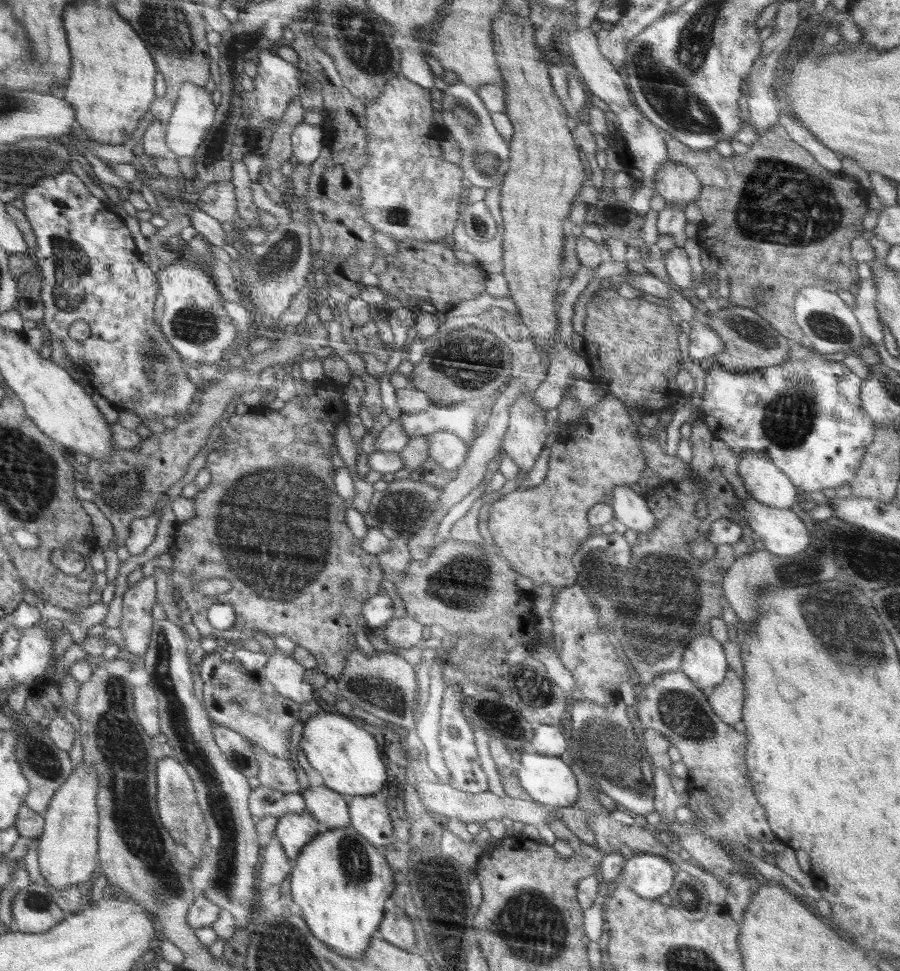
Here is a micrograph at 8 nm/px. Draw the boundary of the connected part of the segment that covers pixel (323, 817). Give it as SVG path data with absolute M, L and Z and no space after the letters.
M325 785L310 786L303 792L306 812L310 813L325 829L351 826L349 804L343 795Z

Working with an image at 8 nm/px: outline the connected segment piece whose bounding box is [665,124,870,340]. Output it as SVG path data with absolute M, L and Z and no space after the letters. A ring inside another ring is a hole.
M781 124L772 126L769 130L763 132L760 139L750 146L750 150L741 156L736 156L733 154L728 157L720 157L716 148L710 148L710 150L692 150L688 148L688 146L682 145L674 138L665 138L665 145L667 146L669 160L688 166L688 168L694 171L694 174L698 177L700 183L702 183L700 196L698 196L693 203L700 207L702 214L704 214L704 217L698 226L699 229L697 230L696 237L700 240L700 243L702 243L704 250L710 251L711 253L714 253L714 255L718 255L718 261L720 261L721 265L729 271L730 293L728 296L729 302L734 307L749 307L754 310L756 314L759 314L760 317L766 320L768 324L774 326L774 328L778 330L783 337L794 338L794 340L798 340L798 338L800 338L800 328L798 328L798 320L796 320L796 296L798 296L798 292L800 292L800 290L804 290L804 288L810 288L810 286L820 286L820 288L824 288L824 290L828 290L828 292L838 294L838 296L842 298L842 302L846 302L846 304L852 308L853 314L855 296L849 289L853 284L858 283L860 279L856 272L856 268L859 263L852 258L850 244L854 238L861 236L861 234L866 230L862 226L862 220L864 219L864 214L866 214L866 212L870 212L870 208L868 207L866 201L867 189L865 189L853 177L848 176L844 172L830 172L830 170L824 168L824 166L821 166L818 162L816 162L816 160L814 160L814 156L812 156L808 150L804 149L802 146L799 146L796 142L794 142L794 140L792 140L791 136L786 132L785 128ZM757 282L761 282L763 284L761 287L761 283L758 283L757 288L758 290L763 288L764 296L766 296L766 300L764 300L764 302L757 302L754 298L749 298L746 294L746 291L753 288Z

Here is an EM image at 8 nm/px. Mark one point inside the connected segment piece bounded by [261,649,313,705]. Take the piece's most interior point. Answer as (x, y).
(288, 678)

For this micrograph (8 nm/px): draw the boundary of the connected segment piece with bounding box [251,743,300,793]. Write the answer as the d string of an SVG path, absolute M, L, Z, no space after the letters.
M253 743L251 747L258 761L259 772L256 777L261 785L272 787L283 793L298 793L300 785L298 785L296 772L290 761L269 756Z

